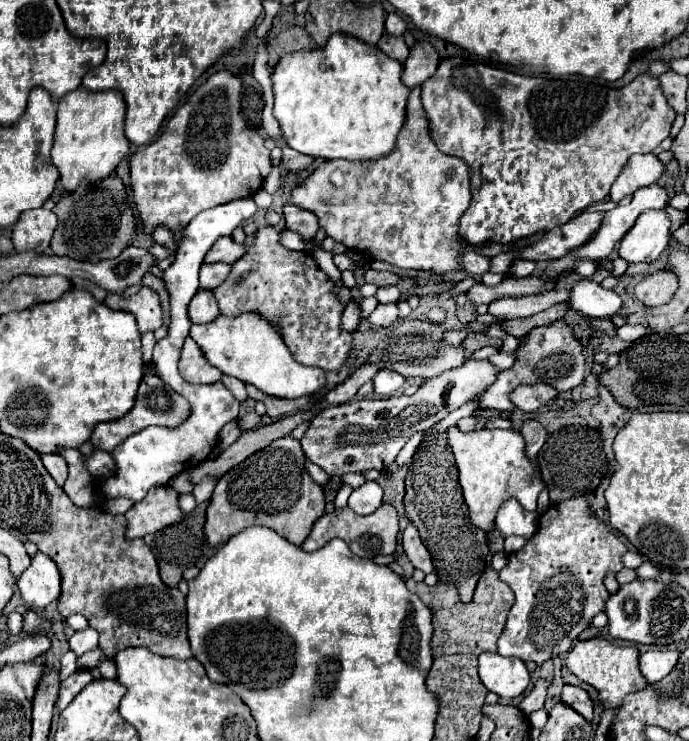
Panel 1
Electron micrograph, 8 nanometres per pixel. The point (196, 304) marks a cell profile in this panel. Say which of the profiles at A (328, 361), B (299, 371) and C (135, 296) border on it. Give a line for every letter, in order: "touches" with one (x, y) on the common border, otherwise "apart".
A: touches (216, 302)
B: touches (206, 323)
C: apart

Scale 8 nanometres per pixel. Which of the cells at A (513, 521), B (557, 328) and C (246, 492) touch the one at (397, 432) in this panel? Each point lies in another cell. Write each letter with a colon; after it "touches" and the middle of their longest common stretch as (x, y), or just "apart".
A: apart
B: touches (491, 385)
C: touches (301, 448)

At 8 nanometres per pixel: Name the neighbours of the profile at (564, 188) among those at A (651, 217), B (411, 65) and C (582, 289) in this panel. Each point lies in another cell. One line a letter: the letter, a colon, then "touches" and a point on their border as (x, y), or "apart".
A: apart
B: touches (432, 75)
C: apart

